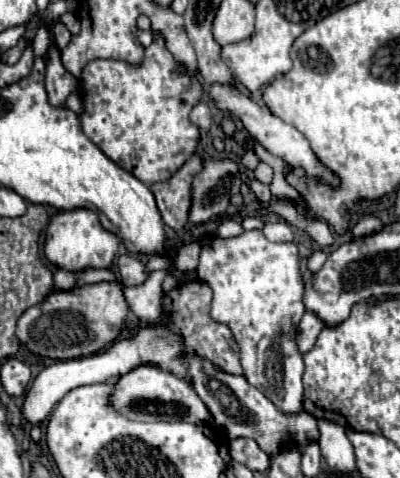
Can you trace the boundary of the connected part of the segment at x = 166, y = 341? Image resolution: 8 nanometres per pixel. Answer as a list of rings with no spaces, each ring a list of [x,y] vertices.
[[[143,325],[135,339],[131,341],[115,341],[107,351],[91,355],[91,357],[81,357],[81,359],[69,359],[69,361],[59,361],[55,365],[45,367],[39,377],[35,377],[31,389],[25,395],[25,405],[23,405],[23,415],[31,423],[43,421],[51,409],[75,387],[81,385],[93,385],[93,383],[109,383],[113,377],[123,375],[131,371],[137,365],[159,365],[165,371],[181,377],[181,379],[191,379],[195,393],[205,401],[209,411],[215,417],[217,427],[229,437],[249,437],[253,439],[269,457],[279,455],[283,447],[295,445],[299,449],[307,447],[309,443],[319,441],[319,425],[313,415],[307,411],[301,413],[283,413],[277,409],[259,389],[251,387],[243,377],[235,377],[229,373],[223,373],[215,369],[207,359],[203,357],[185,357],[183,341],[179,335],[175,335],[171,329],[165,325]]]

